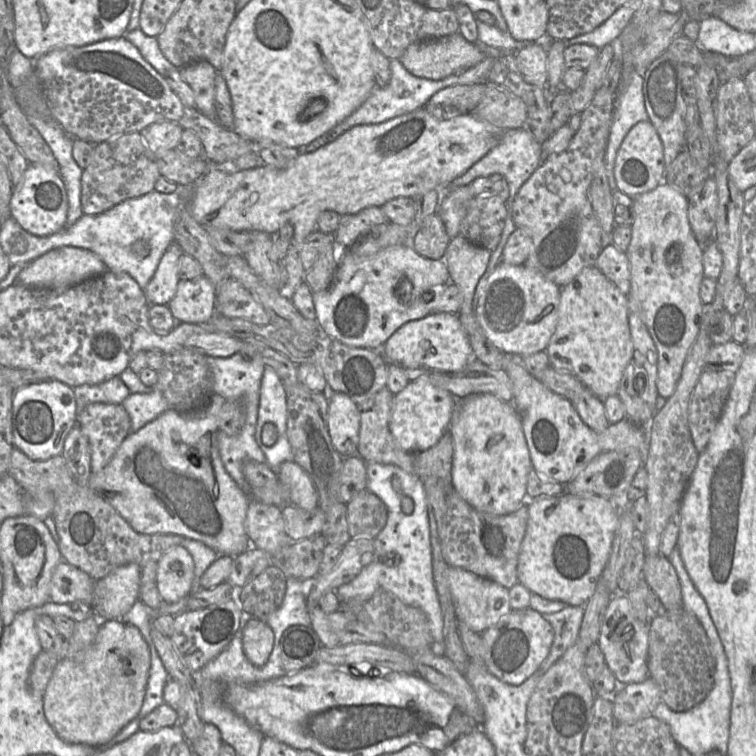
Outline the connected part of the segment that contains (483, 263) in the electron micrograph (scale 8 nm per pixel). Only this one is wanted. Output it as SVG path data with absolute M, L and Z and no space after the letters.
M461 235L452 238L444 255L444 261L448 267L451 281L458 286L462 294L462 304L459 311L459 319L463 324L464 316L474 313L473 298L478 282L487 270L491 251L471 243Z

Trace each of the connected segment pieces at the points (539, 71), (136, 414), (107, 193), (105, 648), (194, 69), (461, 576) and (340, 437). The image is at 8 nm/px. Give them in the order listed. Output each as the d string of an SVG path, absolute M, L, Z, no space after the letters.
M538 42L528 43L516 52L516 64L524 80L545 87L548 79L547 47Z
M156 387L146 393L130 393L121 404L129 414L131 432L139 430L169 408L166 399Z
M140 132L119 135L94 144L90 162L81 175L83 214L101 214L126 199L145 195L154 190L160 176L156 156L143 141Z
M121 619L102 621L94 642L85 651L62 660L56 666L43 696L48 723L65 742L90 746L108 743L140 712L150 664L149 647L136 626L124 623Z
M207 61L186 65L180 70L180 78L194 92L196 109L215 120L215 79L218 71Z
M449 567L449 584L457 618L474 632L483 633L511 610L509 589L501 584L458 567Z
M331 392L328 400L328 433L342 457L357 453L360 413L357 404L342 392Z

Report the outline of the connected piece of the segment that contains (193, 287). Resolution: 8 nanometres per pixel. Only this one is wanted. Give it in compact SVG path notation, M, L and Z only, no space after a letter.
M205 275L191 280L181 279L178 282L176 294L168 303L168 307L177 323L206 323L216 314L215 288Z

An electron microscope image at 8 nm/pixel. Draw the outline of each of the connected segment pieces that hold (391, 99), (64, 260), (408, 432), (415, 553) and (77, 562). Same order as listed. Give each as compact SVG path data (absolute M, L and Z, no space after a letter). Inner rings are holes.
M390 59L391 79L385 87L376 86L366 101L349 117L344 119L330 131L312 141L304 148L297 148L300 153L311 153L333 142L343 133L358 125L379 124L398 116L411 113L425 107L429 99L438 91L458 84L458 75L449 75L440 80L430 80L412 75L399 59Z
M62 246L52 249L25 264L15 284L31 288L65 289L102 275L107 270L105 263L93 252L83 248Z
M426 376L411 380L401 392L394 395L390 431L396 443L406 452L423 452L435 446L450 428L456 400L448 390L436 386Z
M366 462L366 473L366 488L377 495L386 505L387 522L373 540L372 561L363 566L354 579L339 586L335 591L340 601L367 600L379 588L391 591L402 602L419 607L427 614L434 643L442 646L444 620L433 576L430 524L423 481L418 476L392 464ZM393 476L398 476L402 481L401 492L395 492L393 489L391 484ZM403 497L410 497L414 502L414 510L411 514L405 514L402 511Z
M14 447L8 474L25 492L53 493L55 506L51 518L59 537L62 561L77 567L94 580L104 578L115 568L129 563L142 568L149 561L158 561L165 552L180 545L181 539L185 538L175 534L142 534L135 531L104 497L74 480L62 455L33 461Z

